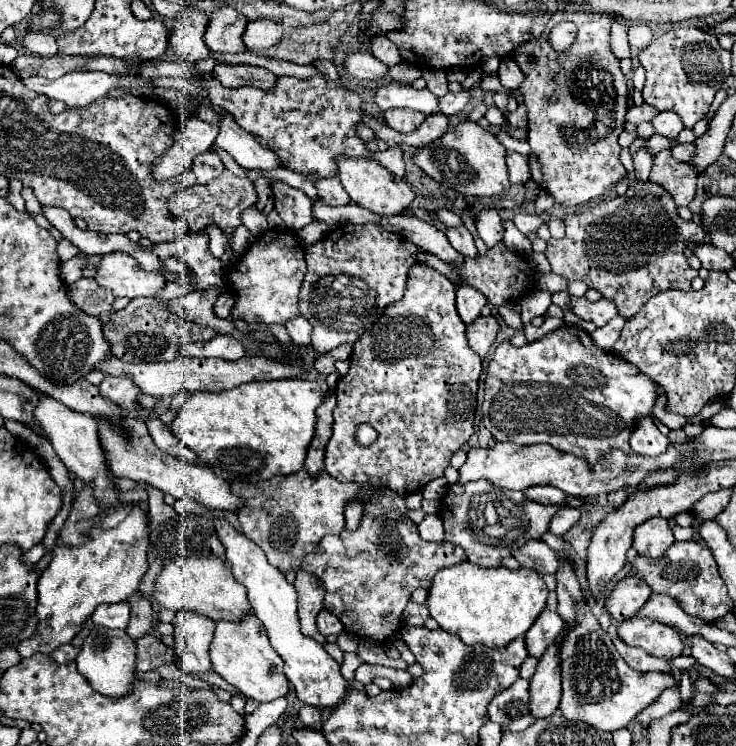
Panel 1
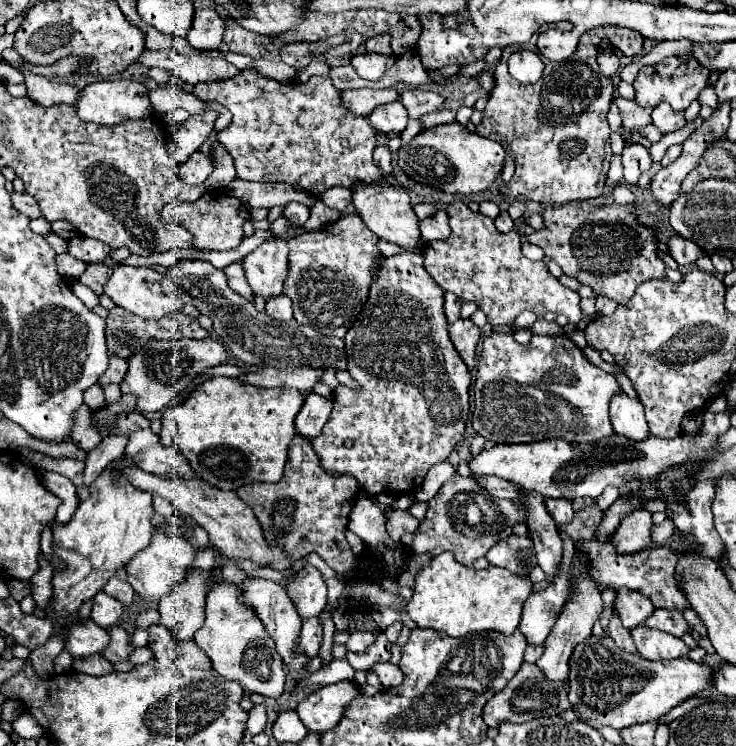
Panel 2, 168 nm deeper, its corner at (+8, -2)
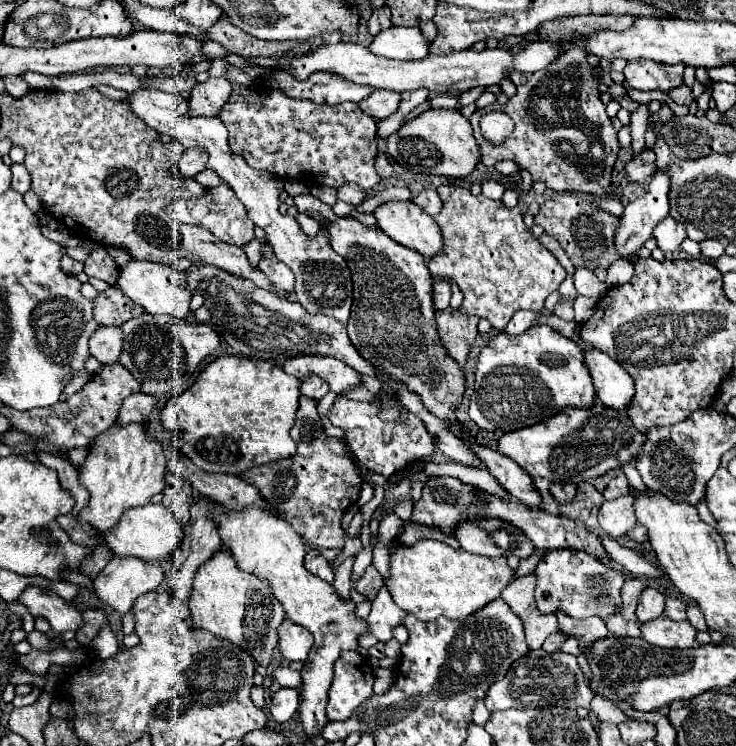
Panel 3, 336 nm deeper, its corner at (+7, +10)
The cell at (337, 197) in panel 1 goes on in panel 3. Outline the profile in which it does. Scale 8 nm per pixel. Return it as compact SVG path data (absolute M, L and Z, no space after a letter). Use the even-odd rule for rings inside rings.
M347 184L343 188L339 188L339 200L347 202L347 204L353 204L353 206L359 206L365 198L367 198L367 192L355 184Z

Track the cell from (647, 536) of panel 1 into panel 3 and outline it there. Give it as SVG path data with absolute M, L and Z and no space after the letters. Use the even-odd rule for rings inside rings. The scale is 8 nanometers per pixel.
M627 494L617 500L603 502L599 508L599 524L611 538L625 536L637 524L633 496Z

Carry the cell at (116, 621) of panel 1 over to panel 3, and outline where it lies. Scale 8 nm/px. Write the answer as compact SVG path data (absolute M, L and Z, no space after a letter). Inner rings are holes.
M113 556L109 560L109 564L97 574L97 578L93 580L93 588L95 588L95 594L107 602L113 610L117 610L119 614L127 614L129 608L133 606L135 598L141 596L143 592L149 592L149 590L155 590L161 580L163 580L163 568L157 564L157 562L147 562L147 560L141 560L141 558L135 558L135 556Z

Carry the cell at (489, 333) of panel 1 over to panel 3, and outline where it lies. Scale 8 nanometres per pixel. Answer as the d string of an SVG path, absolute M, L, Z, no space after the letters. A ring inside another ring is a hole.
M449 306L443 312L437 310L435 320L437 320L441 344L445 346L447 354L463 368L469 358L469 350L477 338L479 318L463 316L459 310L453 310Z

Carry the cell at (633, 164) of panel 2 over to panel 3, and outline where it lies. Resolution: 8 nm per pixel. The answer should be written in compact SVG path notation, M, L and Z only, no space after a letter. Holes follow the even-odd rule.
M641 104L633 114L631 114L631 138L633 138L633 150L641 152L645 146L645 130L649 126L649 108L647 104Z

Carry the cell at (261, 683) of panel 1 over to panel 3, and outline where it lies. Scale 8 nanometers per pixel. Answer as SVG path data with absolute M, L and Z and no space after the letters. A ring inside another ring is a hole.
M229 550L215 552L197 568L187 606L197 628L215 632L217 636L239 644L239 648L251 652L255 662L261 666L269 666L273 662L273 650L277 648L277 628L285 620L283 604L271 594L267 580L239 570Z

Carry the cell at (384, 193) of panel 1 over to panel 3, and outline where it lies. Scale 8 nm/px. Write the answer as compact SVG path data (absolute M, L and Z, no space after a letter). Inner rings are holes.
M387 202L375 210L375 218L391 240L419 252L425 260L443 252L439 226L413 202Z

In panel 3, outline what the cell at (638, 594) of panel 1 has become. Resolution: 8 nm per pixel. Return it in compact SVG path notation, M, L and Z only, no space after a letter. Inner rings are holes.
M647 588L647 592L643 592L643 596L639 598L639 608L637 608L637 618L639 622L649 622L655 620L659 616L663 616L665 612L665 594L657 588Z

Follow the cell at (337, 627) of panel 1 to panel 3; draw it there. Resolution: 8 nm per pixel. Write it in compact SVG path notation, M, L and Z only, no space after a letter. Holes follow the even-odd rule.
M285 620L279 626L279 650L281 650L283 658L305 662L311 646L313 646L311 632L307 632L305 628L299 628L299 624Z

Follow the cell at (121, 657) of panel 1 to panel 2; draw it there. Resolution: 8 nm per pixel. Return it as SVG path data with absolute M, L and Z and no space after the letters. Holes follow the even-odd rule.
M90 618L70 626L66 650L76 658L84 660L92 654L102 654L110 644L110 634L104 628L98 628Z

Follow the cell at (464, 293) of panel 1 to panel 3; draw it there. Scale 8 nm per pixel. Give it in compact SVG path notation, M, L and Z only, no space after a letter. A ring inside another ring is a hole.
M437 282L431 288L431 296L433 296L433 306L437 310L443 310L449 306L449 298L451 298L451 288L447 282Z

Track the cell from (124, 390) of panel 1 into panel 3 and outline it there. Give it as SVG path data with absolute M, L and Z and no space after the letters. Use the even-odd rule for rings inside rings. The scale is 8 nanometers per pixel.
M97 328L89 338L89 354L95 356L101 364L111 364L119 360L121 342L123 332L119 332L119 328Z

